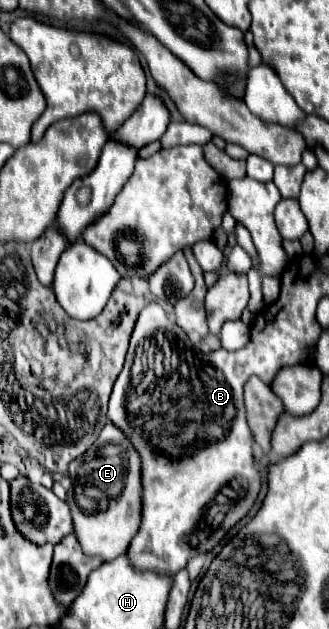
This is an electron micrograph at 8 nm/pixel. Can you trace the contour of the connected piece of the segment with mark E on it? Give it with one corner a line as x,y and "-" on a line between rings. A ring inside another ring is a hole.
108,422
96,440
96,444
78,460
70,464
70,480
72,480
72,498
70,510
74,516
74,532
82,550
88,556
100,556
106,562
124,554
140,528
140,456
132,442
124,436
120,428

